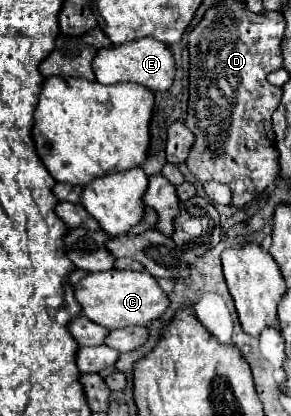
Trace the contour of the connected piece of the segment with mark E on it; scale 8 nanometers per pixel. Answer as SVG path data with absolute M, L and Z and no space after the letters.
M137 38L131 42L123 42L119 46L109 46L97 50L93 58L93 72L97 82L101 84L117 84L117 82L137 82L153 92L167 90L175 78L175 60L165 42L155 38Z

